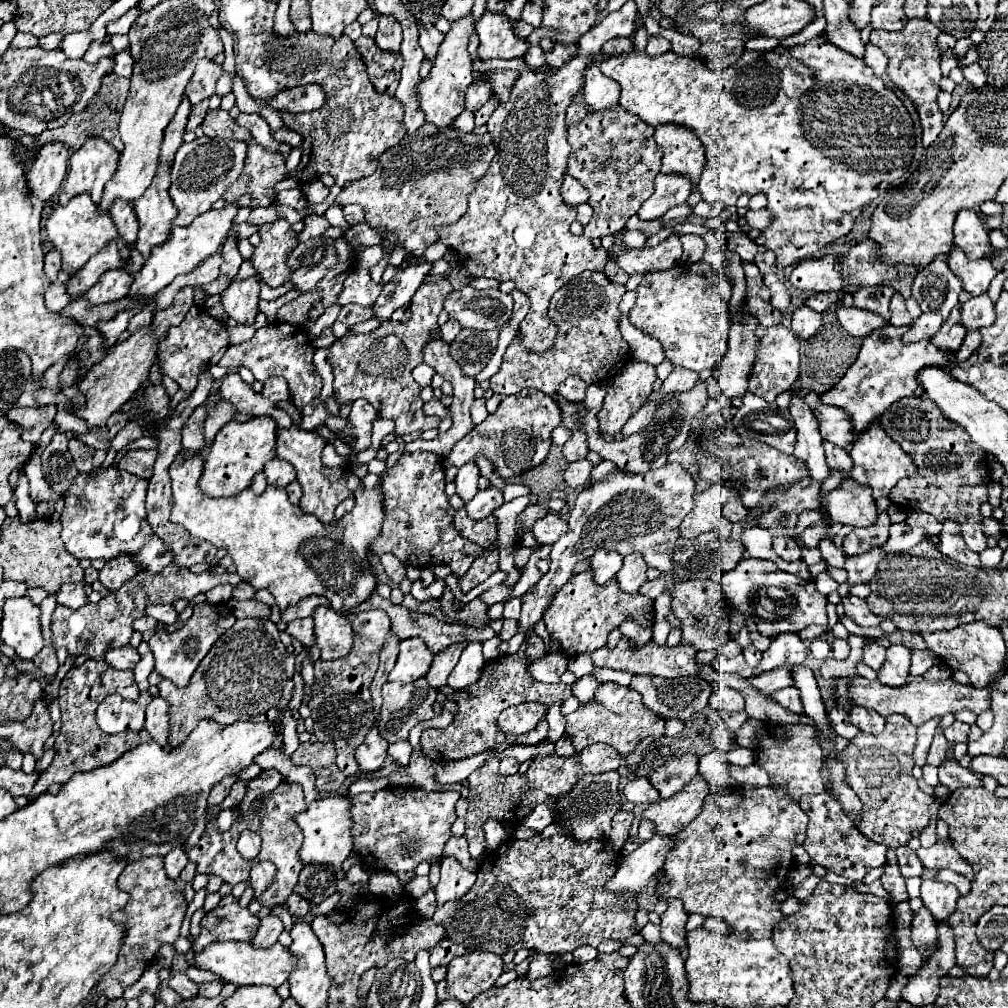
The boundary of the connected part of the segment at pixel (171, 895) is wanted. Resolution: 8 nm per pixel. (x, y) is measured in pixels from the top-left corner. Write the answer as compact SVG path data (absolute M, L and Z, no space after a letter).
M149 856L149 858L141 858L137 862L131 862L121 874L119 888L127 890L131 894L131 898L129 898L125 910L113 914L113 920L123 922L127 926L127 936L125 936L125 944L119 952L117 964L105 976L101 976L99 984L97 984L97 992L101 996L105 996L107 1000L121 998L125 988L135 984L141 978L141 974L145 972L145 968L157 958L157 950L163 944L173 944L179 938L181 924L183 924L185 912L187 912L187 900L185 900L183 892L179 890L177 882L173 882L165 874L163 856Z

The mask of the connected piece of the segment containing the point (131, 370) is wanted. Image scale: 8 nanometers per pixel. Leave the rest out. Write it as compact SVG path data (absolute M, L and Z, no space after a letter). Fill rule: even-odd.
M181 288L177 298L173 300L173 304L165 310L157 310L153 314L153 324L145 330L139 330L135 334L131 334L125 342L117 342L115 348L101 360L101 364L97 366L99 374L95 376L95 370L89 370L83 380L79 382L79 392L85 396L85 406L83 408L73 408L73 414L81 420L87 422L89 428L93 426L105 426L107 418L117 412L139 388L139 384L143 380L147 380L149 376L149 368L153 366L155 358L157 358L157 344L161 342L161 338L165 338L167 330L171 326L177 326L183 322L185 314L189 312L189 308L193 306L193 288Z

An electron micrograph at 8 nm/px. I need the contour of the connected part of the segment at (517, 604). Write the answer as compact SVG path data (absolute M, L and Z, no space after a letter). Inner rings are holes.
M513 598L513 600L505 602L503 618L513 618L513 620L517 620L519 614L521 614L521 600L519 600L519 598Z

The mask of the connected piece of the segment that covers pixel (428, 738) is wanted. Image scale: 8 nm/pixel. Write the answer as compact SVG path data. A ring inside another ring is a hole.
M529 634L527 640L521 644L521 648L515 654L495 658L493 662L487 662L481 670L481 678L475 684L469 684L461 690L449 688L447 684L441 686L439 690L445 694L445 698L457 702L457 712L453 716L453 722L443 728L427 728L421 734L421 750L427 758L433 762L449 762L449 760L459 760L467 758L473 754L481 754L483 750L489 750L501 742L505 742L505 734L497 730L497 718L503 708L523 704L523 702L541 702L547 708L555 702L563 702L571 696L571 686L567 684L545 684L535 680L527 666L531 660L543 658L545 656L545 642L537 634Z

